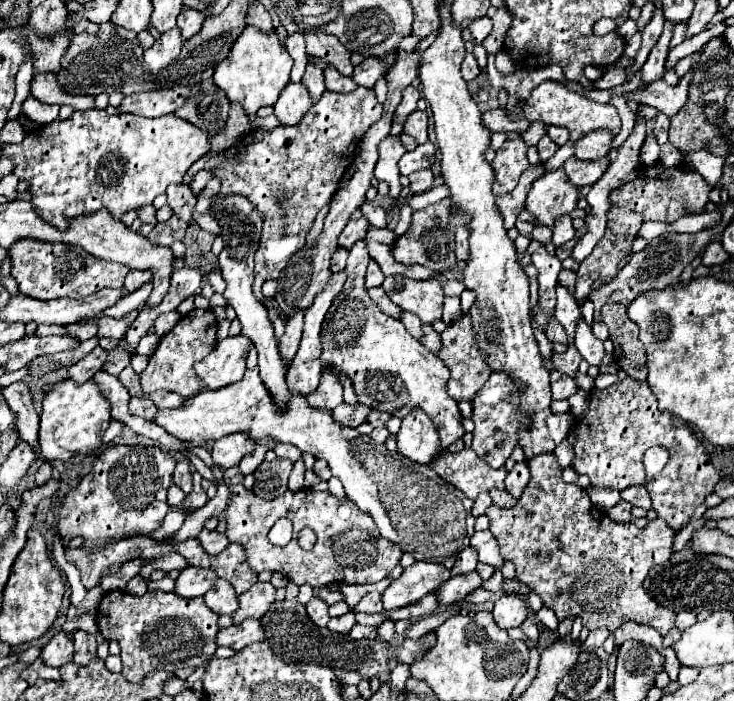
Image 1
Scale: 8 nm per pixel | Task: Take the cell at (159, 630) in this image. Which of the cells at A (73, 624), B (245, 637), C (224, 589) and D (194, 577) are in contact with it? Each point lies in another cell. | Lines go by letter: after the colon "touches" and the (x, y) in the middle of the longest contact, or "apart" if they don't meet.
A: touches (96, 622)
B: touches (214, 638)
C: touches (208, 606)
D: touches (186, 597)

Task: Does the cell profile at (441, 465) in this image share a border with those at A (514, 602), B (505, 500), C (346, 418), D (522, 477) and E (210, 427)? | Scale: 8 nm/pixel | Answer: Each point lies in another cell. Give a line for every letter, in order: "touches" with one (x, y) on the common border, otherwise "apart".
A: apart
B: touches (496, 488)
C: apart
D: touches (503, 481)
E: touches (450, 483)

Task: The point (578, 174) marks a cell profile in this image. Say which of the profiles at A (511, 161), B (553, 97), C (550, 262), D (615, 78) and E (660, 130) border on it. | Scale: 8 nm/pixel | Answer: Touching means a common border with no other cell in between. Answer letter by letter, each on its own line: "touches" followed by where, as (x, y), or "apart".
A: apart
B: touches (566, 160)
C: apart
D: apart
E: apart

